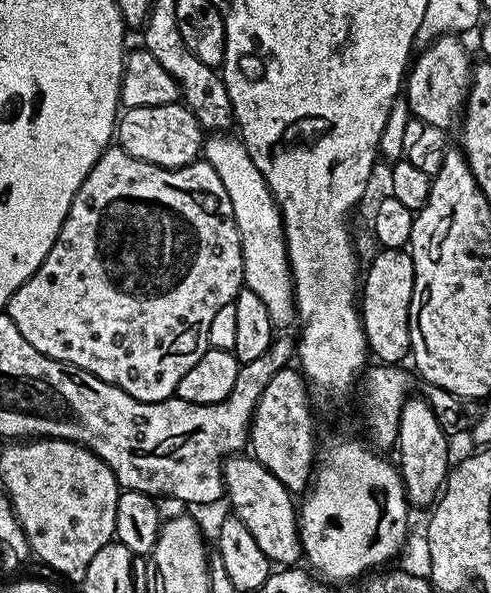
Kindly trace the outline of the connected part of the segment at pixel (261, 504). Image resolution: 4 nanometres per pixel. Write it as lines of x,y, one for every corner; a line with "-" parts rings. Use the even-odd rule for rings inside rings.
251,456
229,457
223,463
222,473
226,502
232,505
231,513
242,520
246,528
250,528
250,536
254,536
258,548
262,548
269,563
280,568
295,567
299,563
296,561
301,561
302,551
298,506
295,501
292,503
293,491
287,490
278,476
274,476

